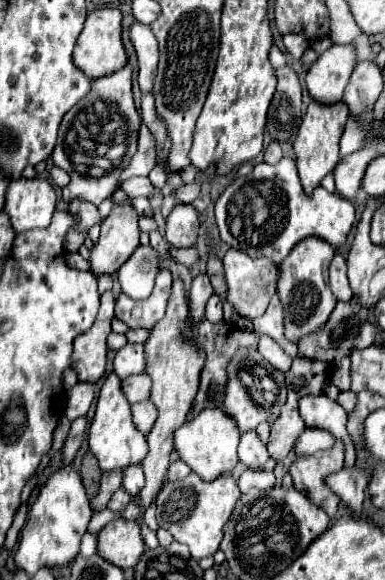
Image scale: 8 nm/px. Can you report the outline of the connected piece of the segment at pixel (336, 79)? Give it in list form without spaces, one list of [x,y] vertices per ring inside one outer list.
[[[333,45],[309,67],[305,85],[311,99],[319,103],[337,103],[355,67],[355,49],[351,45]]]

